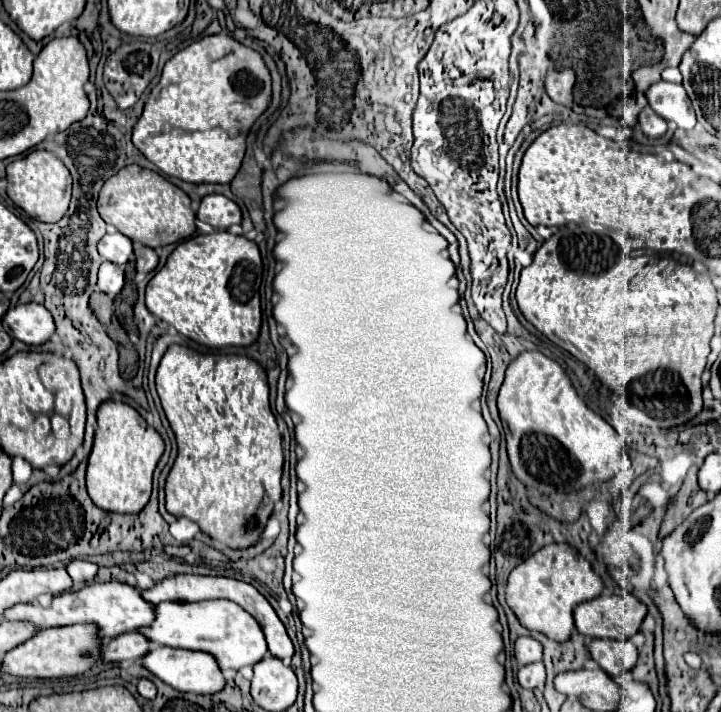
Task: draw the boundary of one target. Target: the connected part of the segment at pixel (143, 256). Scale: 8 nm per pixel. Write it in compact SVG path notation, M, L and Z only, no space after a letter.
M134 244L134 254L136 254L136 270L139 273L148 274L158 266L158 254L156 250L142 246L142 244Z

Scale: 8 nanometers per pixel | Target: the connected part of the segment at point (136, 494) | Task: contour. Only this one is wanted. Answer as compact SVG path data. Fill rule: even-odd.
M104 400L98 408L98 428L86 470L86 486L92 502L108 512L140 512L150 500L152 474L162 454L162 436L132 406Z

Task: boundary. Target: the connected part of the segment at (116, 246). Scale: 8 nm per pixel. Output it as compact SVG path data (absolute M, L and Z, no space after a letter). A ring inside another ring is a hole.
M108 232L98 242L98 252L104 260L114 264L126 264L132 256L132 240L120 232Z

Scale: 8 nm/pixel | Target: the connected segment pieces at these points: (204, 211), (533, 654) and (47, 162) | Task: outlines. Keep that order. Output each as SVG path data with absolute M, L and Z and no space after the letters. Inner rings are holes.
M222 194L204 196L196 216L198 216L198 220L212 224L214 228L228 228L232 224L242 222L240 206Z
M520 636L514 644L514 654L520 666L542 660L542 652L544 652L542 642L536 640L534 636Z
M32 150L28 156L8 164L8 196L10 200L20 206L26 214L40 222L58 222L70 206L72 196L72 176L68 168L50 152L46 150Z

